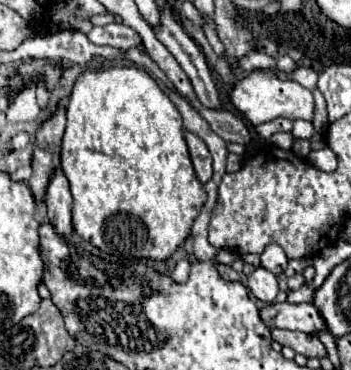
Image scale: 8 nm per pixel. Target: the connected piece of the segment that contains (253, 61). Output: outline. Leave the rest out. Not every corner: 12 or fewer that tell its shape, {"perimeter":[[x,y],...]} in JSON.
{"perimeter":[[250,51],[240,59],[246,71],[276,65],[272,57]]}

